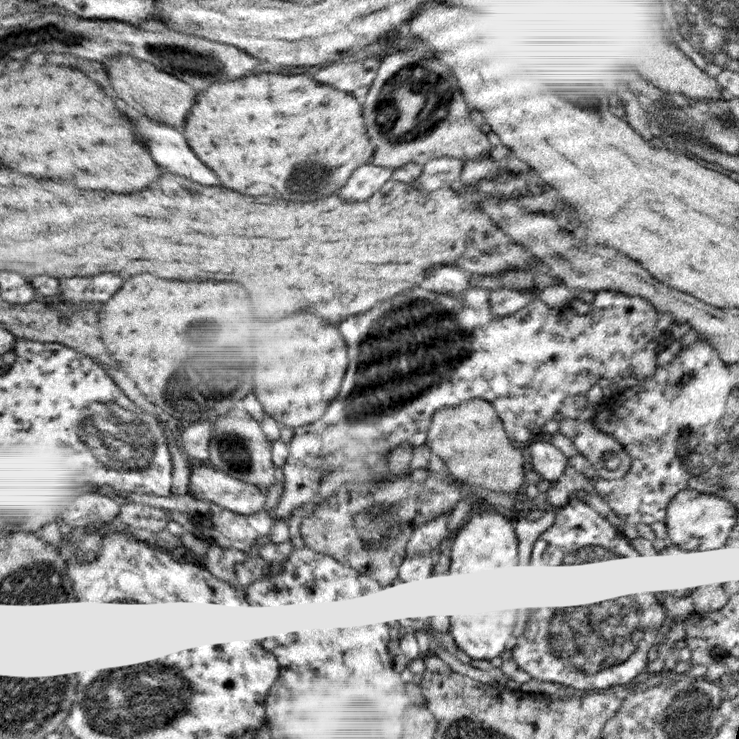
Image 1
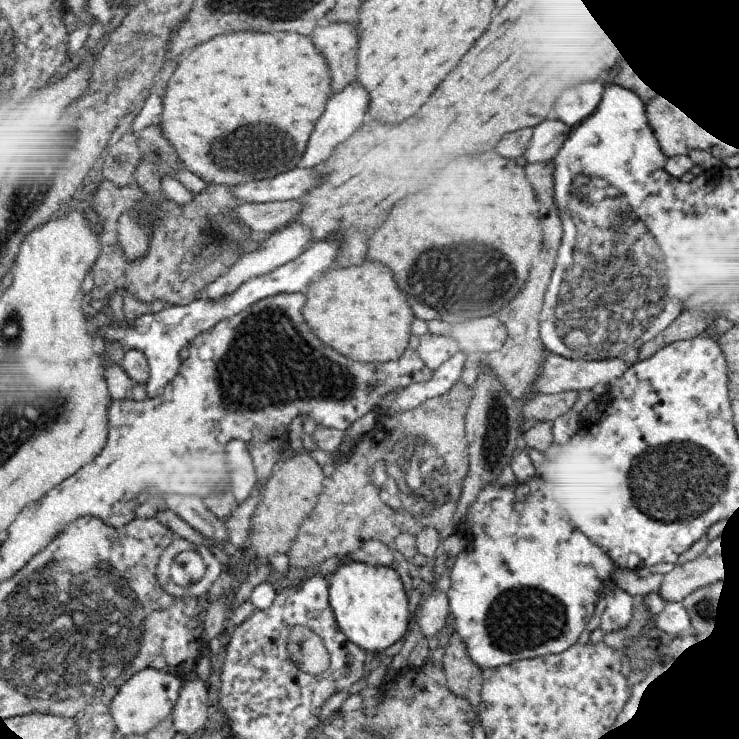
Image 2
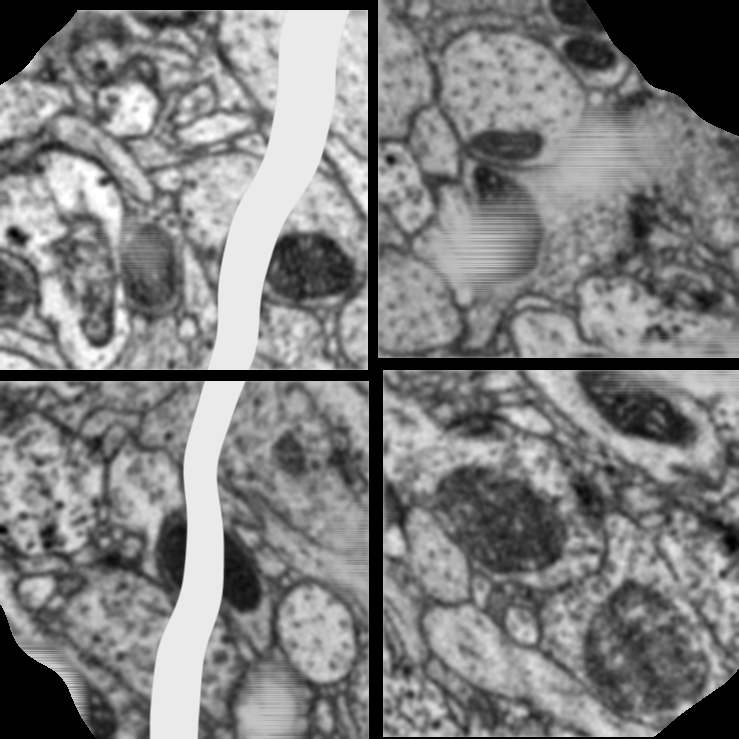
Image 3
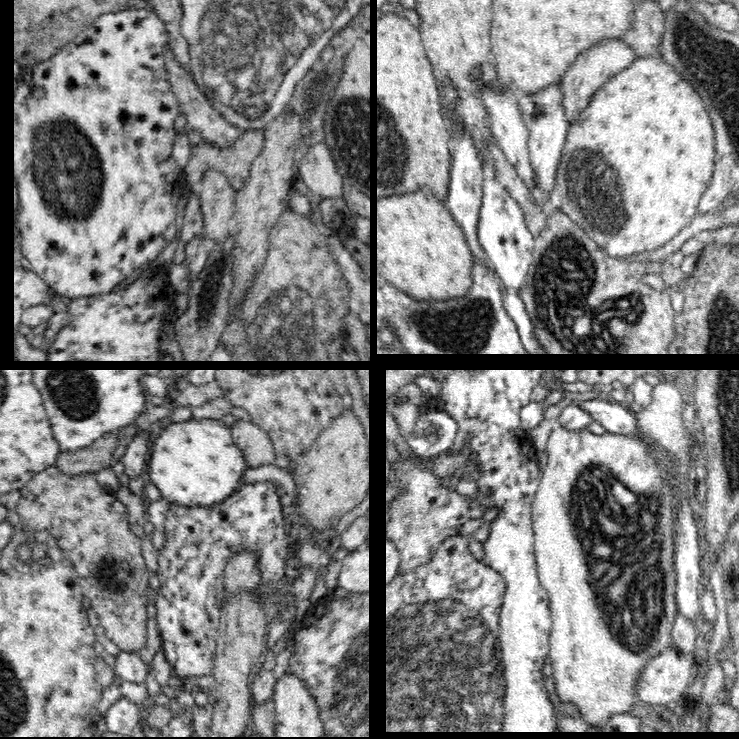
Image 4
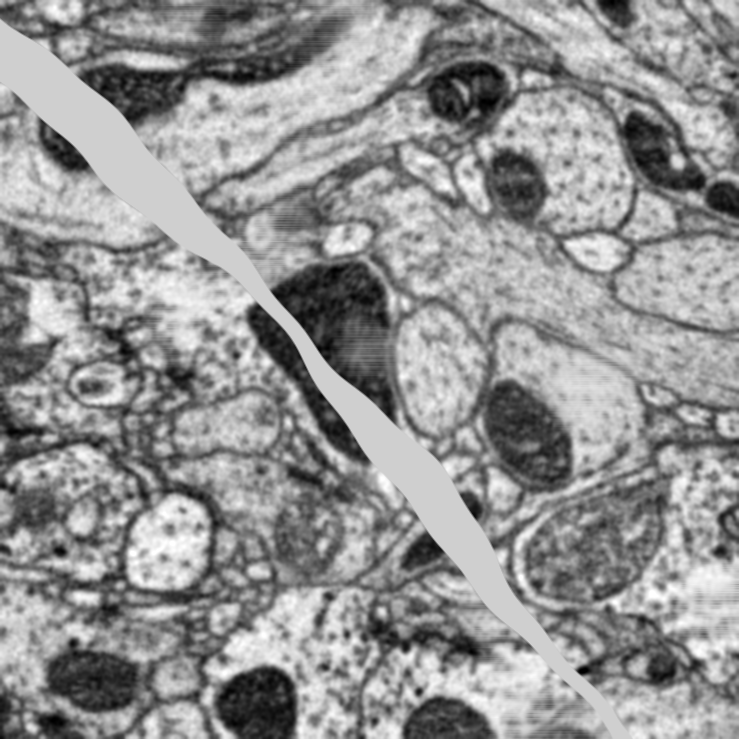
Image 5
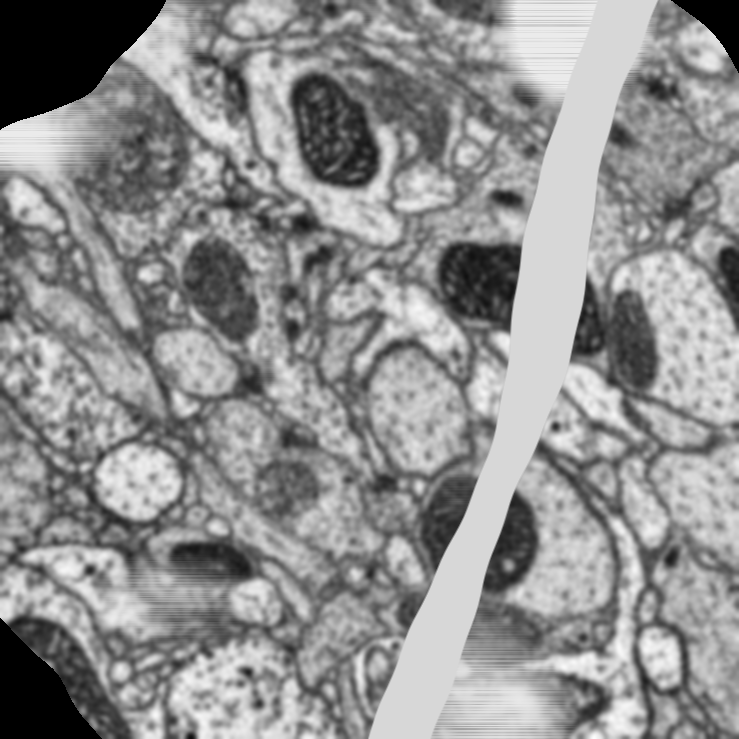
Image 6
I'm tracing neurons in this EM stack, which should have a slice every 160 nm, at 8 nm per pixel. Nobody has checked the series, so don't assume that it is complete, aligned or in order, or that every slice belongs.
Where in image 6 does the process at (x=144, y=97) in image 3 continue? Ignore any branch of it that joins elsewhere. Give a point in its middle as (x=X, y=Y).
(x=660, y=655)

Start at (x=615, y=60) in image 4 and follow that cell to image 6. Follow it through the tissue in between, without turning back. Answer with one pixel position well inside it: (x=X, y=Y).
(x=669, y=427)

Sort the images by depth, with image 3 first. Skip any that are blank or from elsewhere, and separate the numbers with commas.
3, 6, 4, 2, 5, 1

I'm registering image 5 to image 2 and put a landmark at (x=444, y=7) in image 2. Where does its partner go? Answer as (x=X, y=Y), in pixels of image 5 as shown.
(x=718, y=282)

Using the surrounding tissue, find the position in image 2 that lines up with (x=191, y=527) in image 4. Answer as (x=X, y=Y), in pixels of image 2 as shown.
(x=344, y=653)

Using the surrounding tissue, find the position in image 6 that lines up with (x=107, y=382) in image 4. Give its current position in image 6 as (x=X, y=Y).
(x=136, y=579)

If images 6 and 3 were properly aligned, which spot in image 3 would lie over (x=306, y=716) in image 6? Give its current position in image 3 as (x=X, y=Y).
(x=48, y=420)

